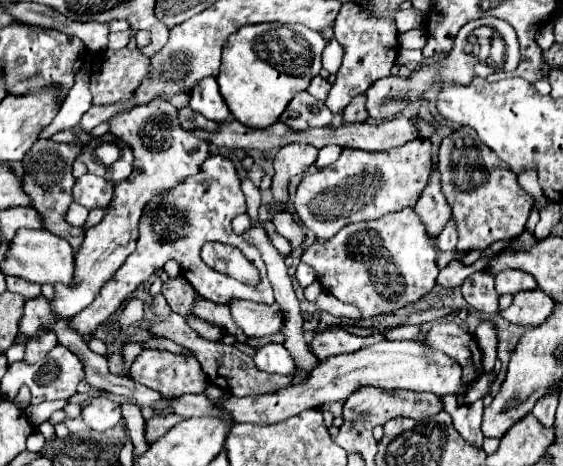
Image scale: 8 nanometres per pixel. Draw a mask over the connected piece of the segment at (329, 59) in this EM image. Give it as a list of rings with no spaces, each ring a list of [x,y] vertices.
[[[335,38],[328,42],[328,46],[322,52],[322,68],[330,74],[336,74],[342,63],[342,46]]]

